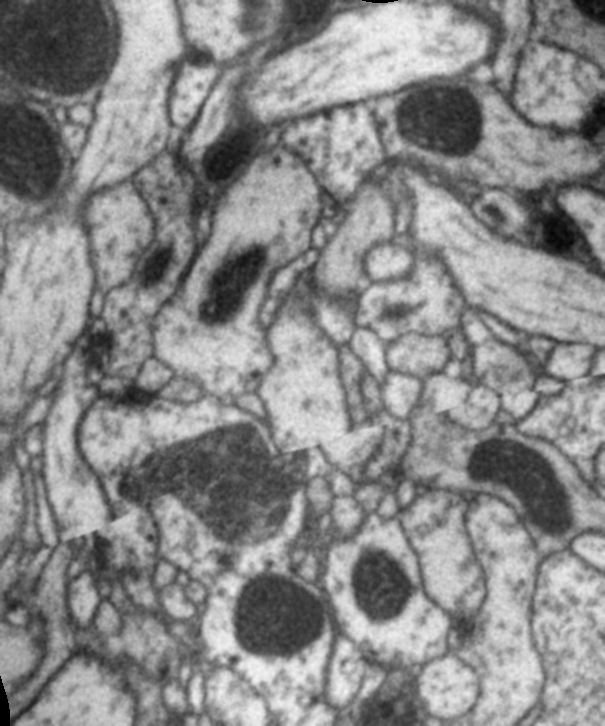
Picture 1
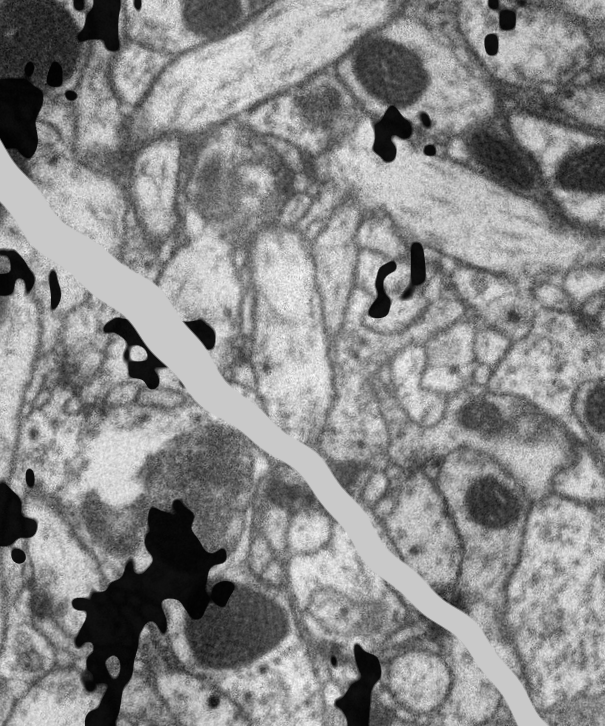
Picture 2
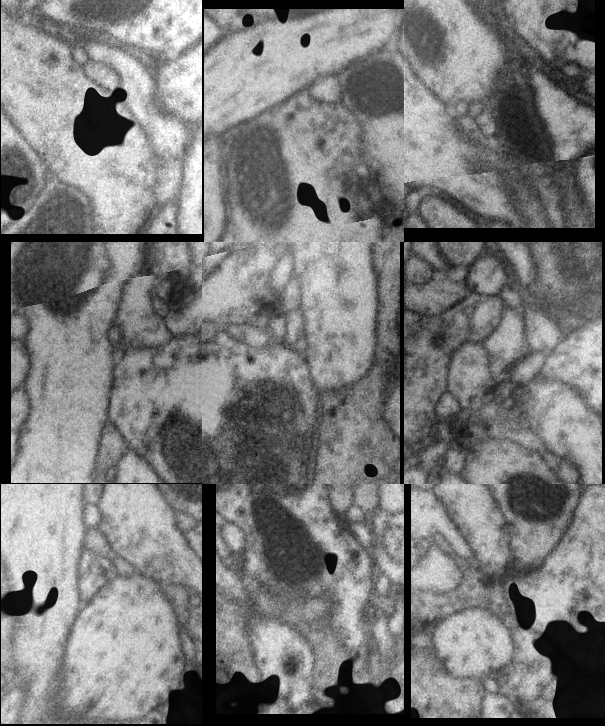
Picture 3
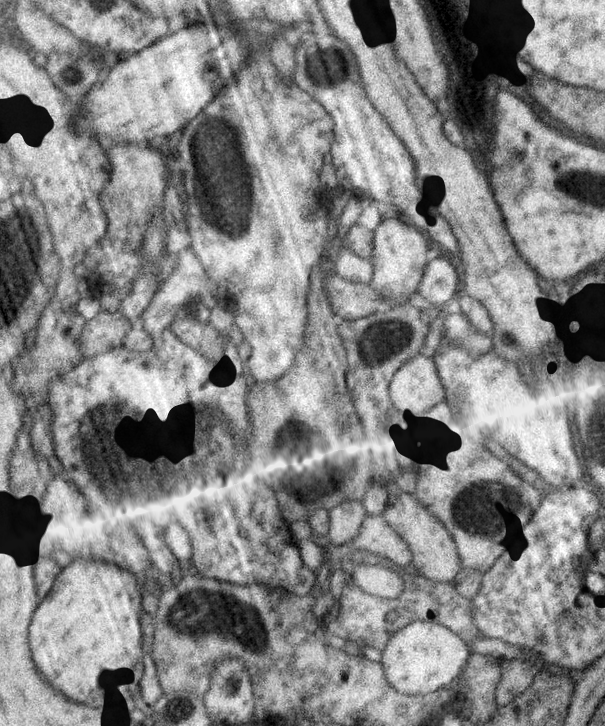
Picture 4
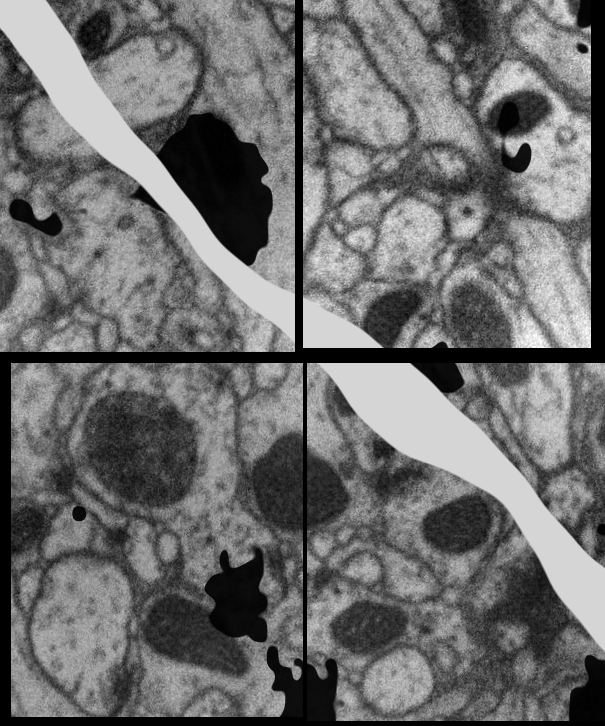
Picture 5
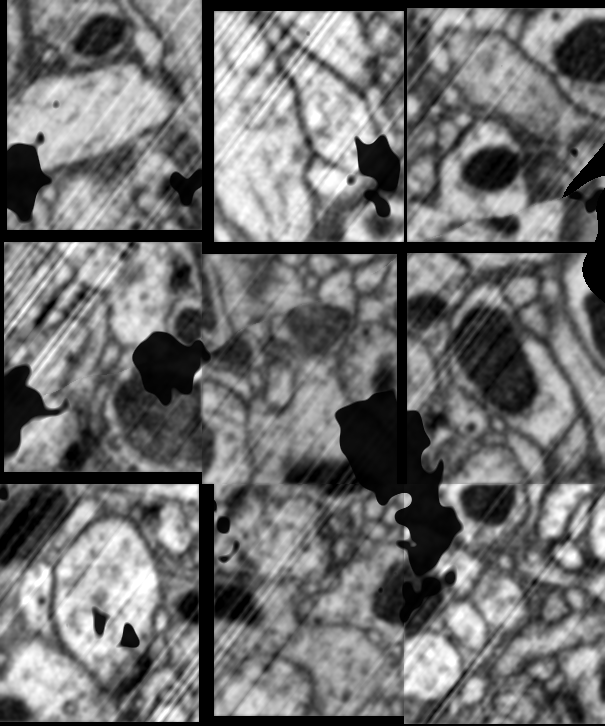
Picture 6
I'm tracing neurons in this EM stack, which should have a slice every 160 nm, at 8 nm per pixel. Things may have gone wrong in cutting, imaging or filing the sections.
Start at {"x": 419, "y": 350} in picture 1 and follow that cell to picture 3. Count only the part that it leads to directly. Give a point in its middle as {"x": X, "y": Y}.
{"x": 434, "y": 298}

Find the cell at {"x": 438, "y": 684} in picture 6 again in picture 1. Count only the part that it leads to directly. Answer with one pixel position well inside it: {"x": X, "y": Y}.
{"x": 449, "y": 688}

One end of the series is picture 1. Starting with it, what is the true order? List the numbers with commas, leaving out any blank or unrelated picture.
1, 2, 3, 4, 5, 6

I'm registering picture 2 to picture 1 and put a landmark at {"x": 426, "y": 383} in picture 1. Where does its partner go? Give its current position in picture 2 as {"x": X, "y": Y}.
{"x": 424, "y": 341}

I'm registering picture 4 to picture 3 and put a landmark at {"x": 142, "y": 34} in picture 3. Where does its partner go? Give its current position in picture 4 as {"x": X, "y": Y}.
{"x": 107, "y": 40}

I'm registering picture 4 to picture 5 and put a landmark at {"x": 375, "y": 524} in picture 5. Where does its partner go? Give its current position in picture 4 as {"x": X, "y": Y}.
{"x": 406, "y": 501}

